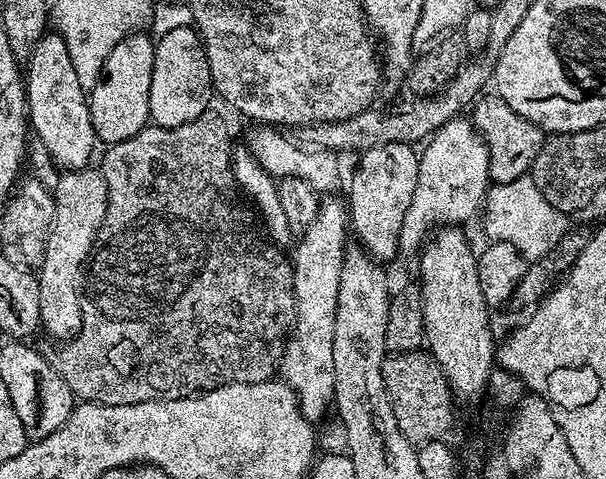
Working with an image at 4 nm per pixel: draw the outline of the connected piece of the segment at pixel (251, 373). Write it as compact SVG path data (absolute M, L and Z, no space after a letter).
M215 110L202 112L193 122L185 122L185 126L176 128L156 128L148 126L142 128L133 138L125 138L125 142L117 142L106 149L107 153L103 156L103 165L101 171L105 182L107 183L107 209L105 210L105 222L101 222L101 230L95 239L93 255L89 260L89 275L85 280L85 303L83 306L83 321L81 330L73 339L60 343L55 353L50 353L49 359L51 365L65 378L69 390L80 401L89 404L108 404L109 406L125 406L126 404L136 404L137 402L149 402L150 400L180 400L183 396L194 396L202 393L204 390L219 388L222 384L252 384L253 382L265 382L272 379L279 372L279 363L283 361L283 345L287 343L287 338L291 334L291 329L295 326L295 287L293 286L293 264L282 247L276 246L270 239L262 238L258 240L255 232L247 228L243 219L246 218L247 212L243 209L244 197L241 195L241 189L235 182L235 175L231 169L231 158L233 155L233 143L231 144L231 132L226 128L227 120L223 116L218 116Z

